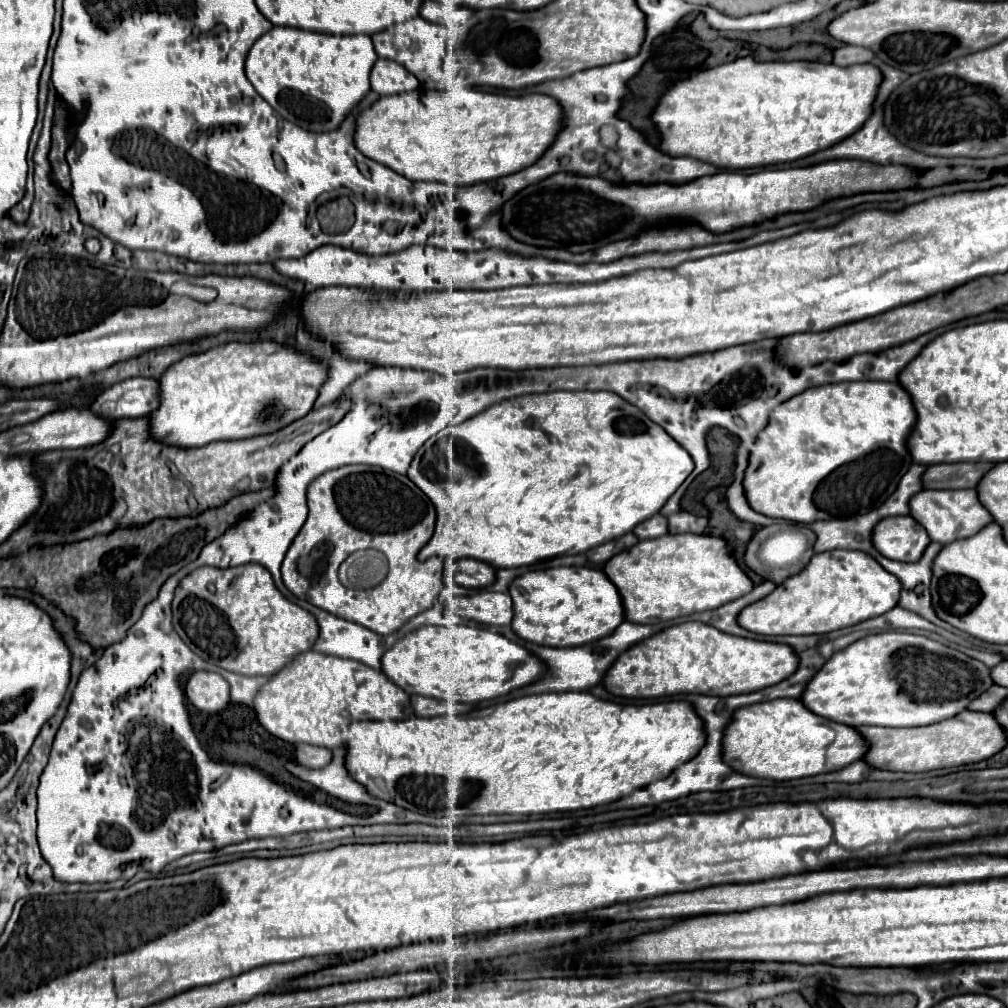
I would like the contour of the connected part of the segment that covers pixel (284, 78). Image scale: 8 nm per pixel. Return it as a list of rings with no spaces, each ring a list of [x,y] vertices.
[[[272,28],[250,48],[246,78],[288,122],[308,132],[332,132],[370,92],[370,70],[378,60],[370,36],[330,36],[298,28]]]

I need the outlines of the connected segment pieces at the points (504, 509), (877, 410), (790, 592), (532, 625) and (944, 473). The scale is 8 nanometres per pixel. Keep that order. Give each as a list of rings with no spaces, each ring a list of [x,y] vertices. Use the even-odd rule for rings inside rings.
[[[548,392],[548,394],[528,394],[528,396],[504,400],[462,424],[444,428],[416,452],[408,470],[408,478],[432,500],[438,514],[434,536],[420,550],[418,560],[424,562],[432,556],[452,558],[452,560],[476,558],[476,560],[488,562],[494,568],[518,568],[518,566],[528,566],[552,556],[586,552],[590,548],[596,548],[604,542],[610,542],[612,538],[618,538],[630,532],[634,526],[644,522],[644,518],[658,514],[664,502],[672,496],[672,492],[676,492],[676,488],[692,472],[692,468],[694,468],[694,462],[690,454],[674,438],[670,438],[664,428],[656,426],[652,420],[648,420],[648,416],[644,416],[642,410],[628,404],[614,392]]]
[[[842,382],[810,388],[802,396],[794,396],[780,404],[770,424],[760,432],[752,450],[744,476],[744,492],[752,508],[770,518],[812,524],[834,516],[866,514],[880,506],[908,472],[912,458],[906,448],[908,434],[916,424],[916,410],[910,394],[898,382]],[[816,490],[820,494],[816,498]]]
[[[832,550],[814,554],[808,566],[776,586],[772,594],[750,604],[738,616],[738,624],[756,634],[826,634],[876,618],[898,604],[900,580],[888,574],[864,552]]]
[[[560,566],[540,572],[528,572],[516,578],[508,588],[514,602],[514,632],[544,646],[582,646],[596,642],[624,622],[622,598],[608,582],[608,576],[594,568]]]
[[[958,462],[958,464],[936,464],[924,474],[924,488],[976,488],[982,476],[996,466],[994,462]]]

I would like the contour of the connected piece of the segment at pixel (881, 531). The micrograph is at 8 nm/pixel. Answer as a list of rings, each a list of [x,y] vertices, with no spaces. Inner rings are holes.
[[[890,516],[876,524],[872,542],[880,554],[898,562],[918,562],[930,538],[912,516]]]

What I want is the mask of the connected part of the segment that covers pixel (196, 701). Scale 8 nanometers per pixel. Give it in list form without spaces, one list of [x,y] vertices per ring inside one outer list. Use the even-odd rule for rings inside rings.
[[[194,672],[184,688],[188,700],[208,714],[216,714],[230,702],[230,686],[216,672]]]

